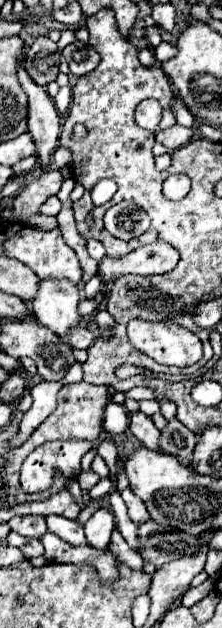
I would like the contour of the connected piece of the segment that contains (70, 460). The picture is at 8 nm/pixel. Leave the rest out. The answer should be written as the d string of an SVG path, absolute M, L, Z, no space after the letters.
M68 439L68 441L50 441L34 449L22 463L20 483L26 493L46 491L52 485L54 469L60 469L64 477L80 475L80 461L84 453L92 449L90 441Z

